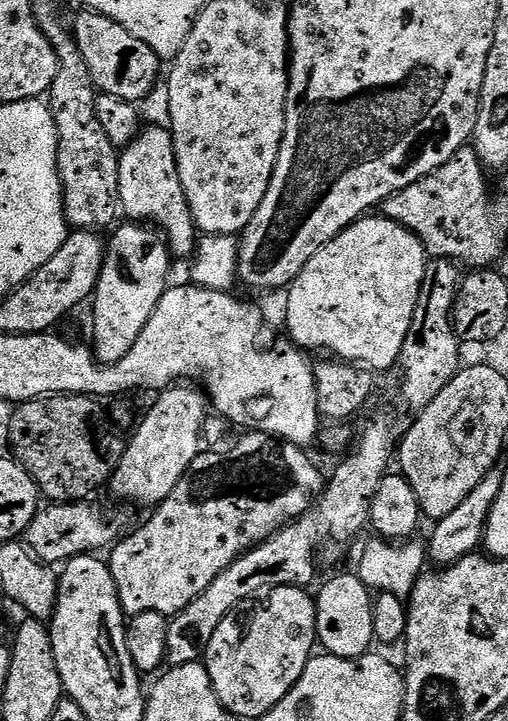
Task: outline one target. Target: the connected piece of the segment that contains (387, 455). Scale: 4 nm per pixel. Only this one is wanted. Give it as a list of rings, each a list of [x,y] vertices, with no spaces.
[[[396,412],[374,413],[372,421],[365,426],[364,433],[361,436],[359,433],[351,449],[352,456],[345,455],[343,457],[345,460],[333,470],[332,476],[330,472],[326,480],[326,487],[311,510],[305,516],[300,516],[286,527],[281,528],[273,536],[269,536],[267,540],[263,540],[255,548],[248,549],[231,566],[222,570],[222,574],[218,574],[218,578],[214,578],[214,582],[210,582],[210,586],[206,586],[206,590],[202,590],[202,594],[198,594],[198,598],[190,602],[190,606],[186,606],[186,610],[182,610],[177,616],[169,619],[166,634],[167,663],[172,666],[197,663],[203,657],[210,638],[214,638],[214,630],[218,630],[218,622],[222,622],[222,618],[226,618],[226,614],[230,614],[234,606],[238,606],[244,600],[249,600],[251,596],[263,593],[269,588],[291,584],[308,586],[308,583],[316,576],[316,563],[320,560],[320,552],[326,551],[327,548],[344,548],[363,528],[367,529],[372,515],[374,494],[378,494],[378,486],[382,486],[382,478],[389,475],[388,467],[391,464],[393,467],[394,457],[397,455],[401,440],[408,432],[409,423],[409,417],[399,416]]]

